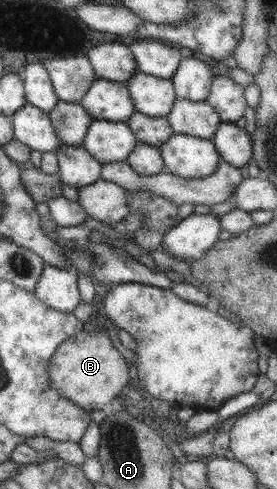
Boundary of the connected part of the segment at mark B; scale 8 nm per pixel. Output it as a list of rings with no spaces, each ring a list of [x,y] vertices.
[[[83,330],[66,338],[51,354],[46,367],[50,389],[86,411],[107,409],[117,395],[127,391],[128,366],[103,331]]]

